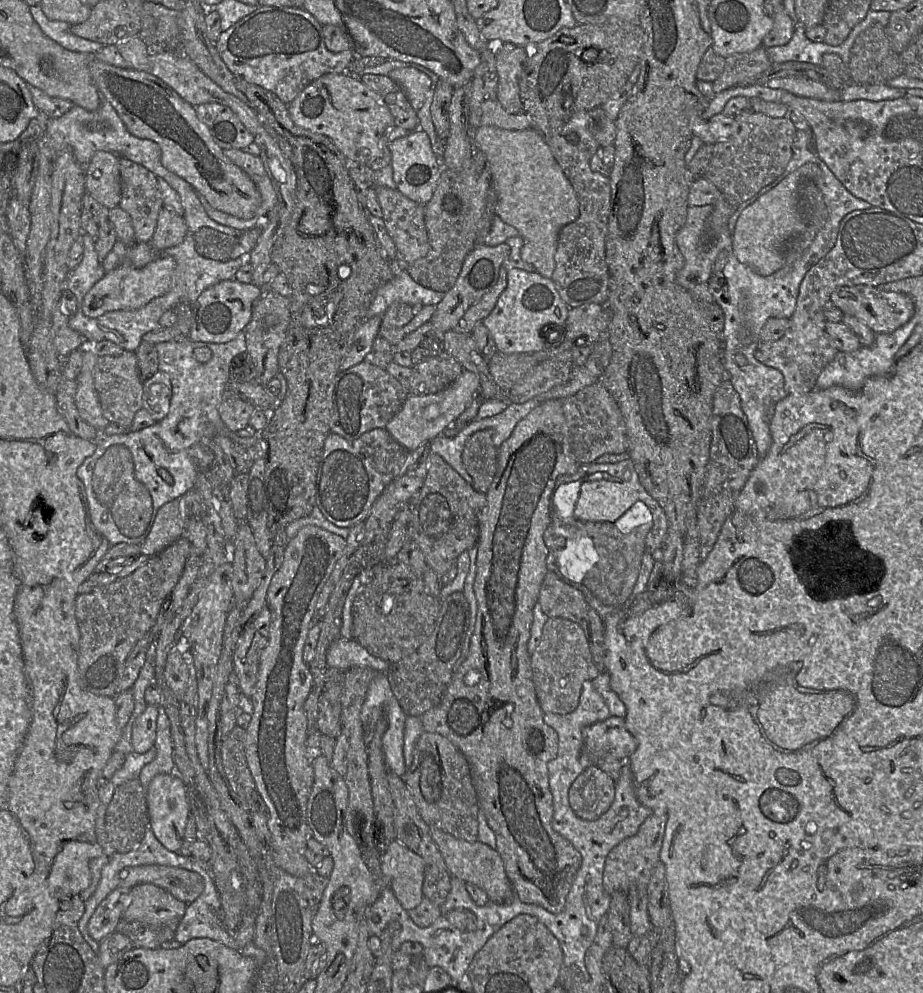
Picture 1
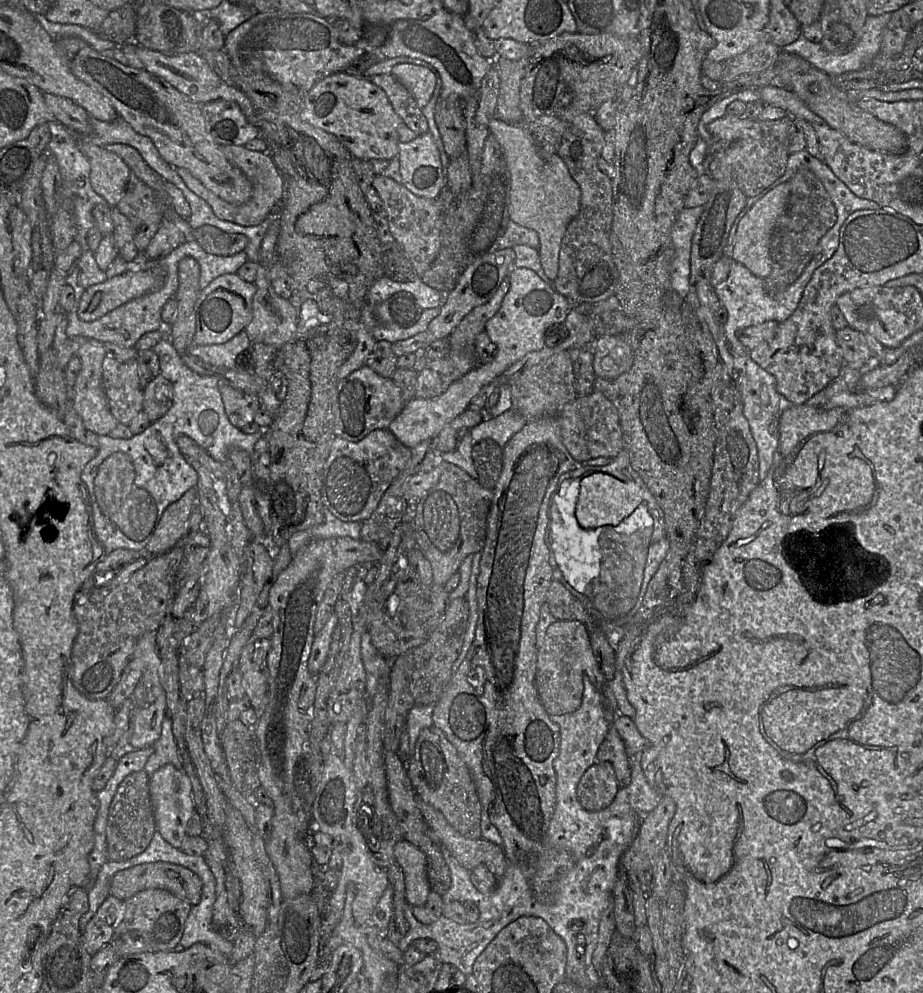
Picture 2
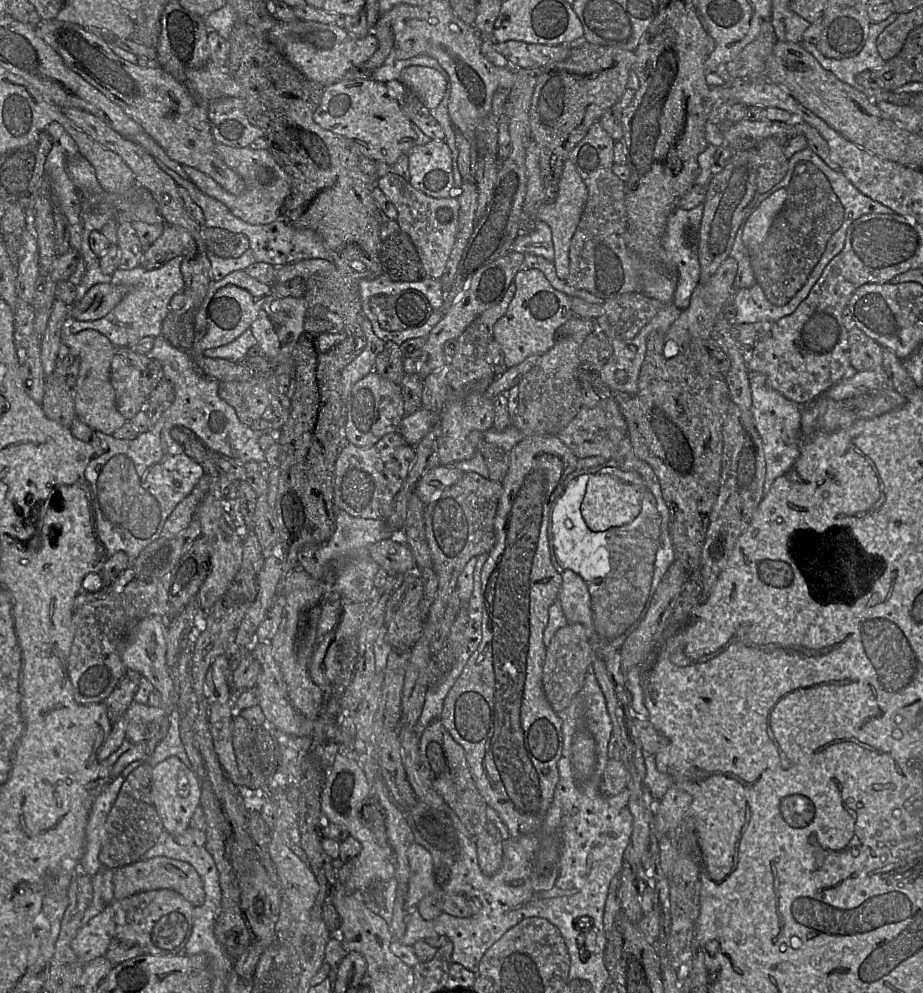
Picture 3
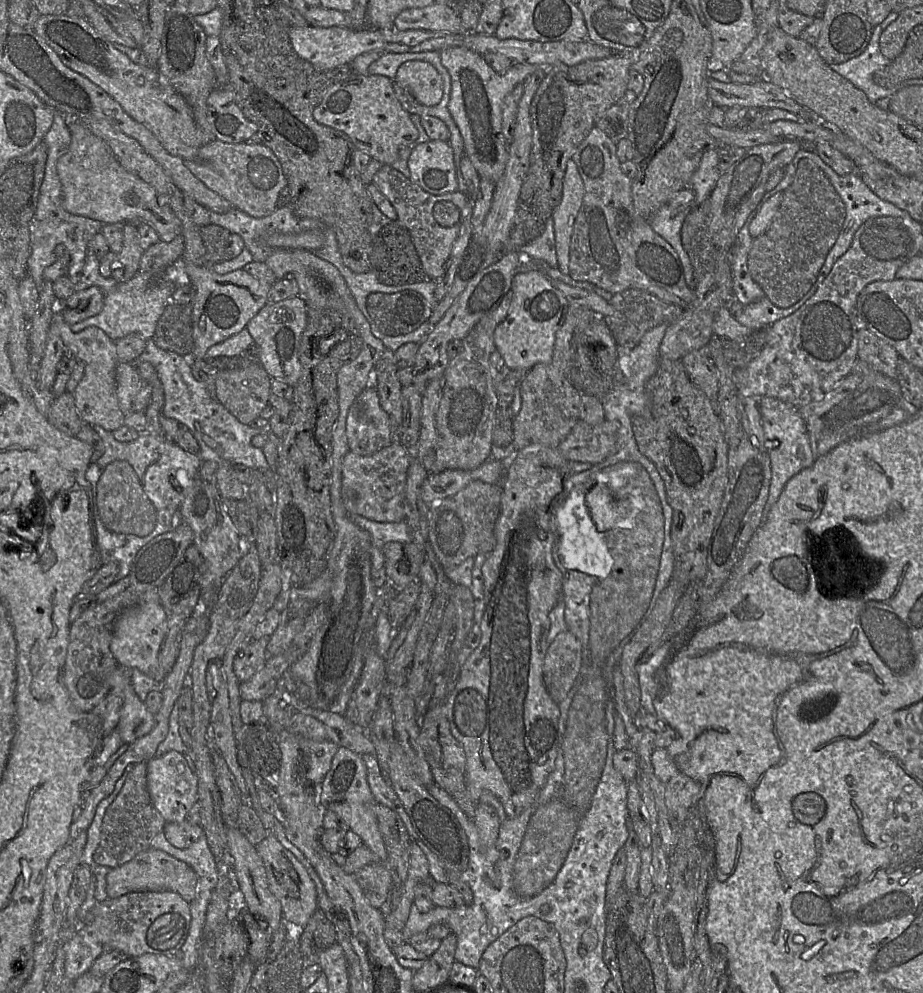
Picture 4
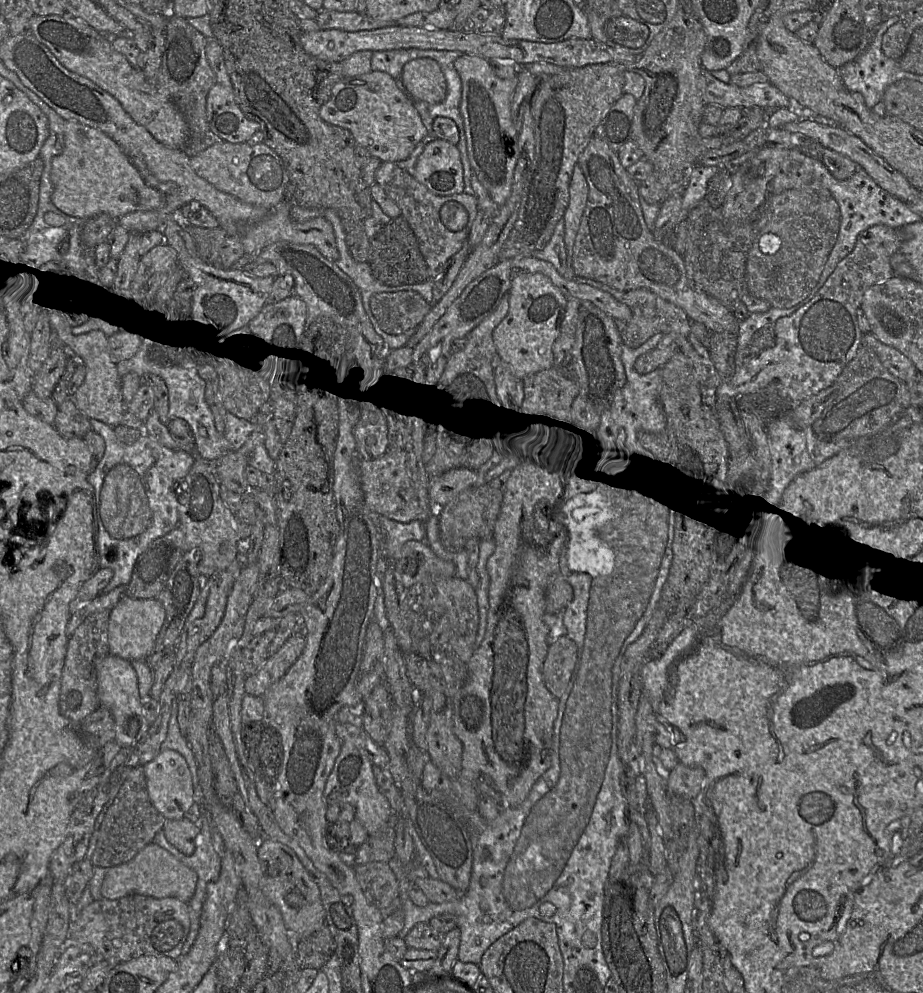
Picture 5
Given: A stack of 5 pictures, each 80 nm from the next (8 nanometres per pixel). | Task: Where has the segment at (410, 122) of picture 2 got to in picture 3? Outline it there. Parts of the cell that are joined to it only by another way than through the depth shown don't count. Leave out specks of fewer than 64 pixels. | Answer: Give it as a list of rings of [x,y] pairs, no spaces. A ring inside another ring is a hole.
[[[396,79],[386,82],[385,85],[389,95],[397,101],[412,123],[430,139],[444,140],[442,127],[412,91]]]

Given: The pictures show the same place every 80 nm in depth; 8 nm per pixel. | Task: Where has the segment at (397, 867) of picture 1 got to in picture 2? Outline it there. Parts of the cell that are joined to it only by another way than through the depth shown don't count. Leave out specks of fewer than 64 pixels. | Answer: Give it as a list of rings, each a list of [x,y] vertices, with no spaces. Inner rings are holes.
[[[401,840],[394,846],[394,857],[404,874],[407,904],[412,907],[422,906],[433,892],[427,877],[425,853],[415,845]]]

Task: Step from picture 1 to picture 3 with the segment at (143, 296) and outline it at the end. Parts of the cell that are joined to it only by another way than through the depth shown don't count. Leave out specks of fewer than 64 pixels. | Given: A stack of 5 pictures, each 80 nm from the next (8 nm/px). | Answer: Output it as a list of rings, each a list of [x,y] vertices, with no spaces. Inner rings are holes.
[[[112,283],[96,284],[79,302],[69,307],[69,316],[79,321],[98,320],[107,315],[127,292],[125,286]]]

